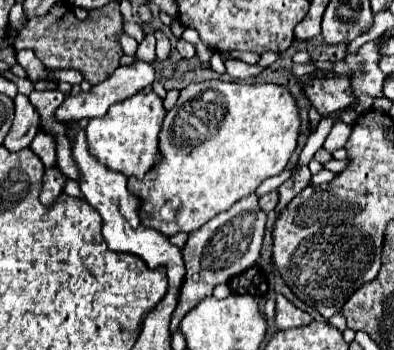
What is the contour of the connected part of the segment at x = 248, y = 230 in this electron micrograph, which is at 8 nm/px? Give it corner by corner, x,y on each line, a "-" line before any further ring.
254,194
238,200
230,210
220,212
212,220
208,220
198,230
190,232
188,242
182,250
184,264
186,264
186,280
182,284
180,302
172,314
170,320
170,332
176,332
180,326
180,320
206,296
212,294
216,284
226,282
238,272
244,272
250,268
260,256
262,236
266,230
266,214
258,208
258,198

